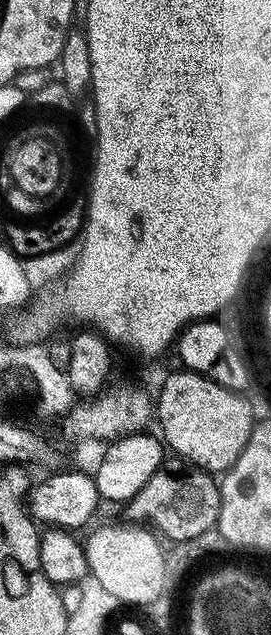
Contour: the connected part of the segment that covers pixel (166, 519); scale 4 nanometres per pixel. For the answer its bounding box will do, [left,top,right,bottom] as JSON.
[125,459,220,542]

